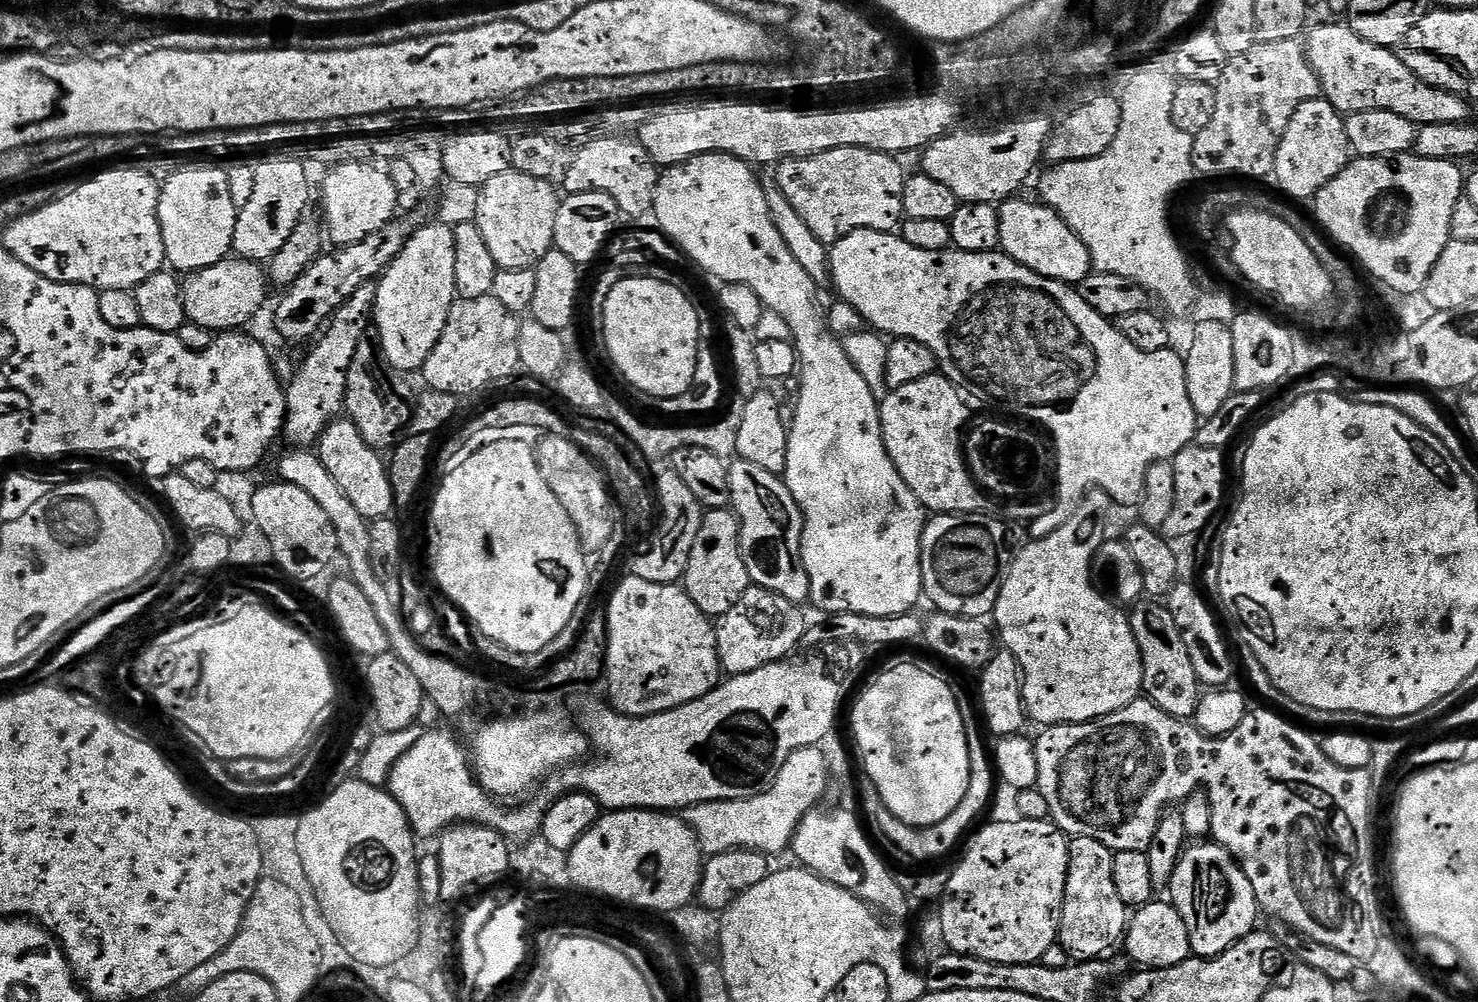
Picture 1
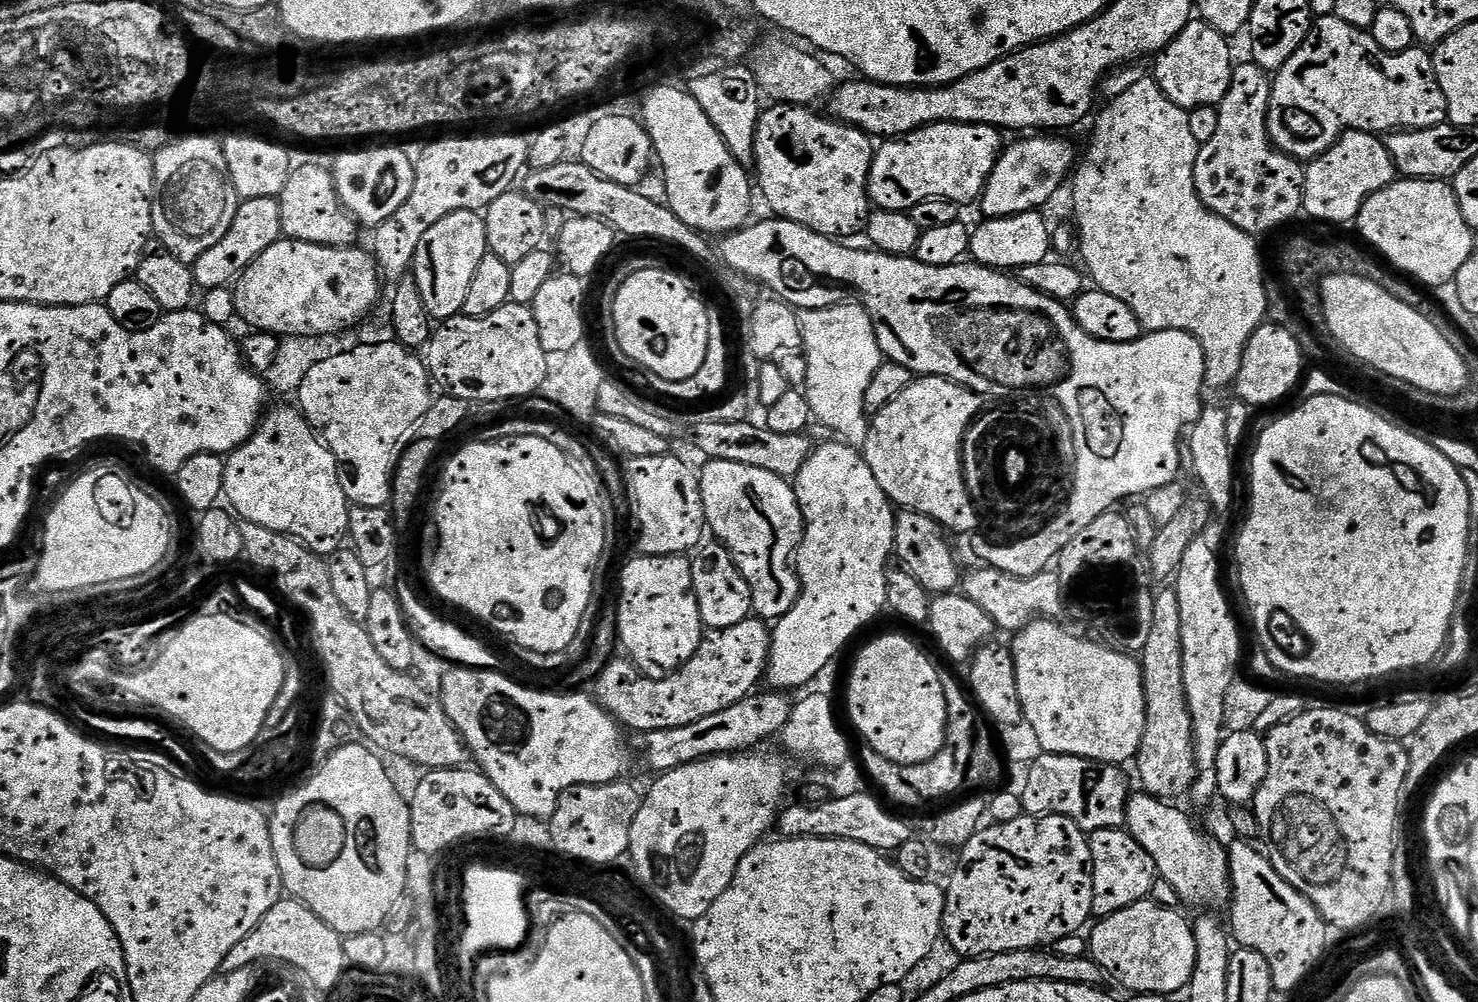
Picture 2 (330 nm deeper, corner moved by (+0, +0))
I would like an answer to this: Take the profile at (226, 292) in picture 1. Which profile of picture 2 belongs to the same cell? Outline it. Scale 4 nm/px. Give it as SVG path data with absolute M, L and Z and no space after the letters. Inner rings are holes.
M281 238L276 241L274 246L270 246L266 250L262 250L262 254L258 254L258 258L254 258L254 262L246 271L240 273L234 284L236 293L236 314L242 321L245 320L249 325L249 329L257 332L267 332L277 338L285 338L298 335L324 335L342 332L345 329L355 329L358 324L362 323L368 315L376 308L376 303L380 300L380 284L382 285L382 273L380 265L376 263L375 255L371 251L363 252L360 246L349 246L346 248L327 248L326 246L318 246L310 242L302 242L301 240L289 240Z

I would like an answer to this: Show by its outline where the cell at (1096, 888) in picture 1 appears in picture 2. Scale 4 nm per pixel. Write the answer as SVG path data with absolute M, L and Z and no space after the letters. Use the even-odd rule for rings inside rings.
M1124 828L1098 830L1088 836L1088 845L1092 855L1092 873L1094 874L1093 917L1103 918L1134 906L1139 900L1149 899L1152 887L1158 878L1154 858L1138 846L1138 842Z

